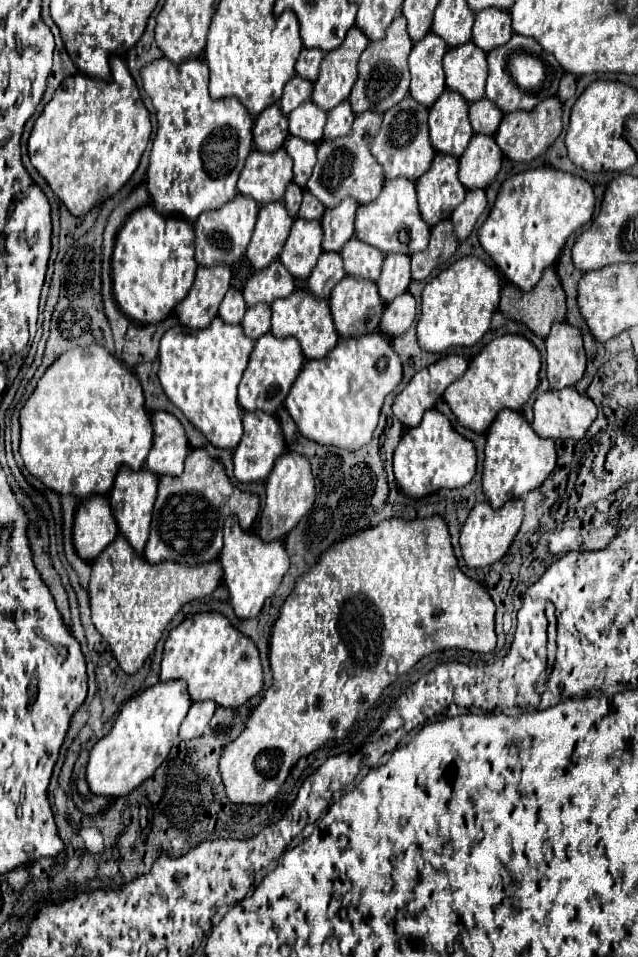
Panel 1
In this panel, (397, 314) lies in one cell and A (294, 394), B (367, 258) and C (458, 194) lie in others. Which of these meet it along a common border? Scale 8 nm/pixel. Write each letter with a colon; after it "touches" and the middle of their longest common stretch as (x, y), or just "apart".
A: touches (384, 334)
B: apart
C: apart

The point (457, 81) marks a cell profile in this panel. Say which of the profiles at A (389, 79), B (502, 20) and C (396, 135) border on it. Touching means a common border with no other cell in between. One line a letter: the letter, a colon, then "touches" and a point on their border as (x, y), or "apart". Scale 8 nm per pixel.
A: apart
B: touches (478, 46)
C: apart

